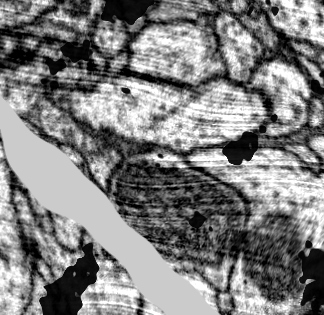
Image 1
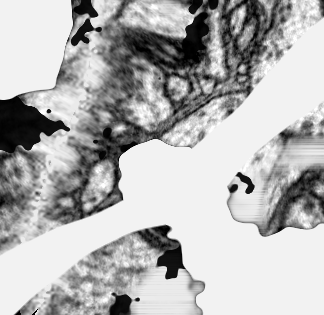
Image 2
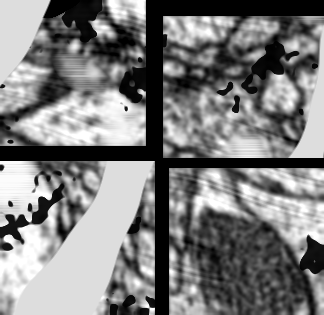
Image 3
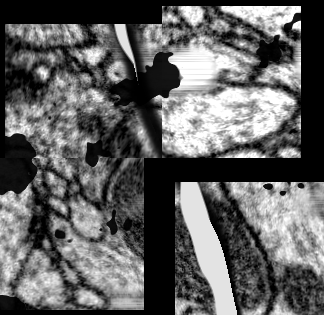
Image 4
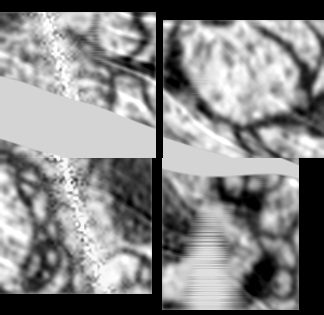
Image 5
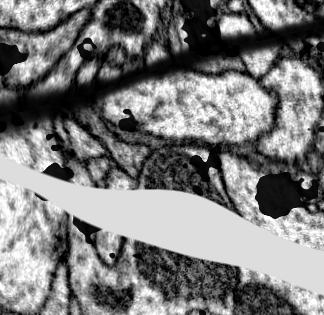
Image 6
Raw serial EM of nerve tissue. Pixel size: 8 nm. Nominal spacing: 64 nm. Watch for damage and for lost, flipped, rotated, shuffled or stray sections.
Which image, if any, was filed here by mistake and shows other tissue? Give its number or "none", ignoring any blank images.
2

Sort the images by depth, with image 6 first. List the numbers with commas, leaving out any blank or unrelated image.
6, 1, 4, 3, 5

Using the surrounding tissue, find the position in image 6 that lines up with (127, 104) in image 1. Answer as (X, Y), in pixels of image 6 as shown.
(157, 96)

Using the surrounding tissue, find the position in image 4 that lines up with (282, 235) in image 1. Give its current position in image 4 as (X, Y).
(311, 287)

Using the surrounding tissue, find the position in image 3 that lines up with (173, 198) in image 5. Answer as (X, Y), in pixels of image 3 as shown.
(287, 254)

